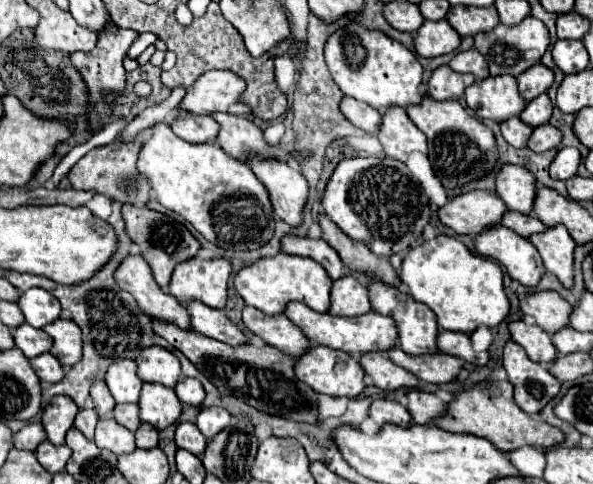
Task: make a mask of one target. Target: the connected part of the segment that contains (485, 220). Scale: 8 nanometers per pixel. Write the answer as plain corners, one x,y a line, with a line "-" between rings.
474,190
450,200
444,208
438,210
438,216
440,222
454,232
476,236
490,226
498,226
506,212
508,206
496,194

